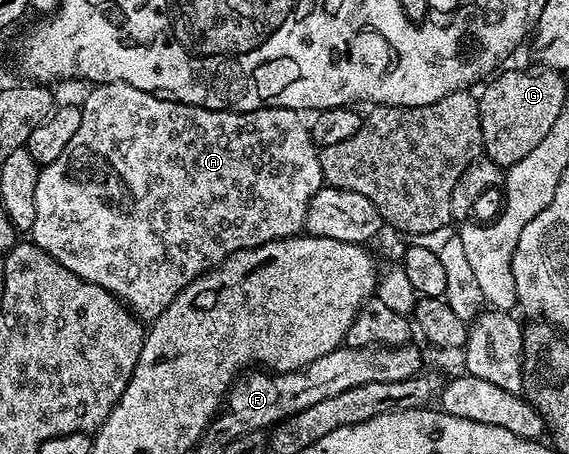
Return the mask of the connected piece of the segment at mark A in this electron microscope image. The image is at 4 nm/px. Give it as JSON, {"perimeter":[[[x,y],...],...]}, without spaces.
{"perimeter":[[[100,83],[92,86],[79,107],[81,125],[73,133],[73,141],[65,145],[57,161],[46,164],[40,170],[37,181],[37,217],[29,232],[30,242],[35,243],[49,257],[53,257],[69,273],[77,273],[93,285],[101,285],[126,303],[140,320],[154,321],[183,289],[201,275],[224,263],[230,255],[250,247],[260,247],[269,241],[289,239],[304,230],[303,222],[309,209],[309,201],[323,186],[320,148],[315,146],[304,116],[284,107],[262,107],[256,111],[214,111],[181,103],[174,97],[164,97],[153,91],[133,89],[128,83]]]}

